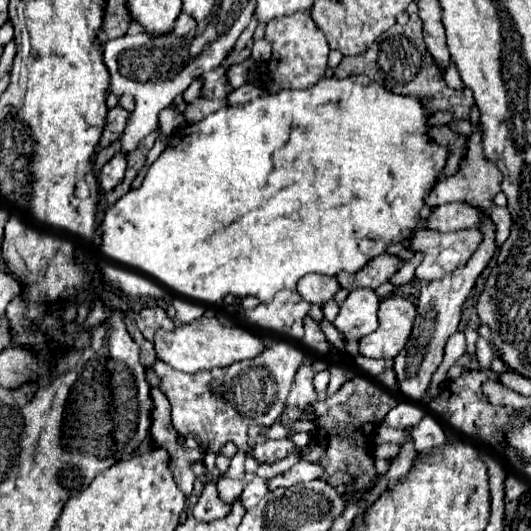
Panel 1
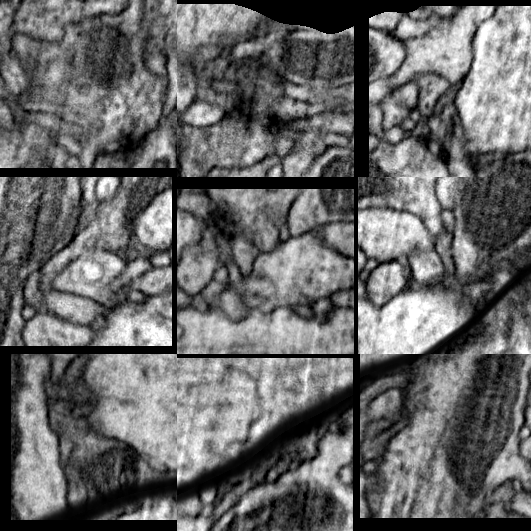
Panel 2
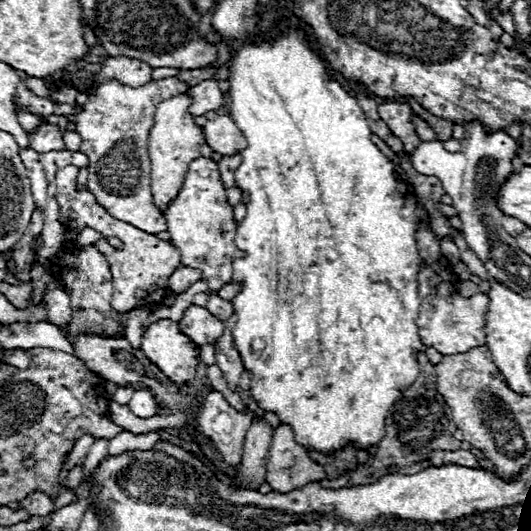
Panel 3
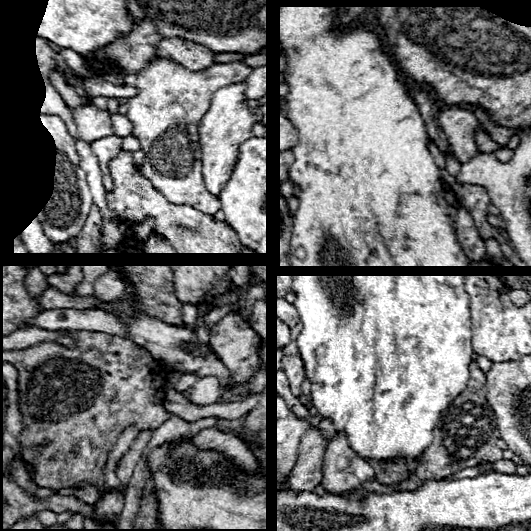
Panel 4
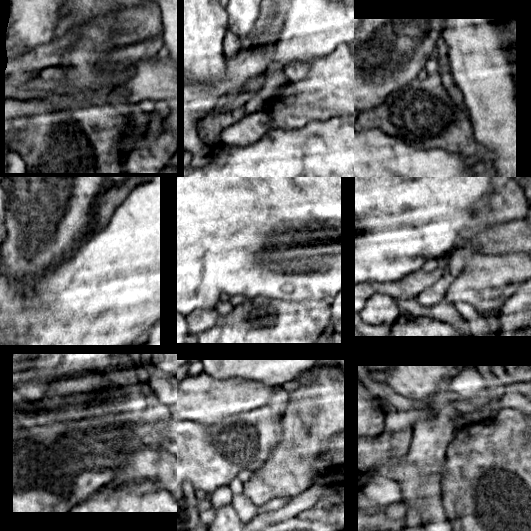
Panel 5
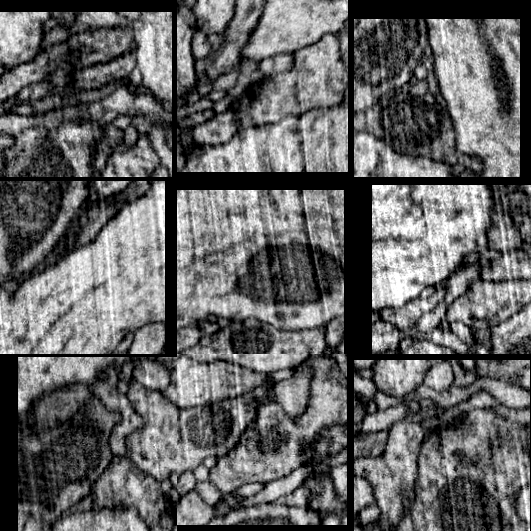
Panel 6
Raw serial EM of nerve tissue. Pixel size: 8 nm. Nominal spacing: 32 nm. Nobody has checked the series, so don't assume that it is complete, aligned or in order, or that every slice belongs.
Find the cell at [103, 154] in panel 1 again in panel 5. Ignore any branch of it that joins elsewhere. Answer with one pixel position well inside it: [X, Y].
[155, 126]

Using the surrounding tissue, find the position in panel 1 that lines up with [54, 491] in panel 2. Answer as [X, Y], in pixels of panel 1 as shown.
[455, 31]

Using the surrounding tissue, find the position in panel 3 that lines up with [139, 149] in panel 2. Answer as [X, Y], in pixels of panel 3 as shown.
[105, 377]

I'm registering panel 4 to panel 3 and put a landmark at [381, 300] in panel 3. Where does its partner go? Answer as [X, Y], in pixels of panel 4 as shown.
[434, 307]

